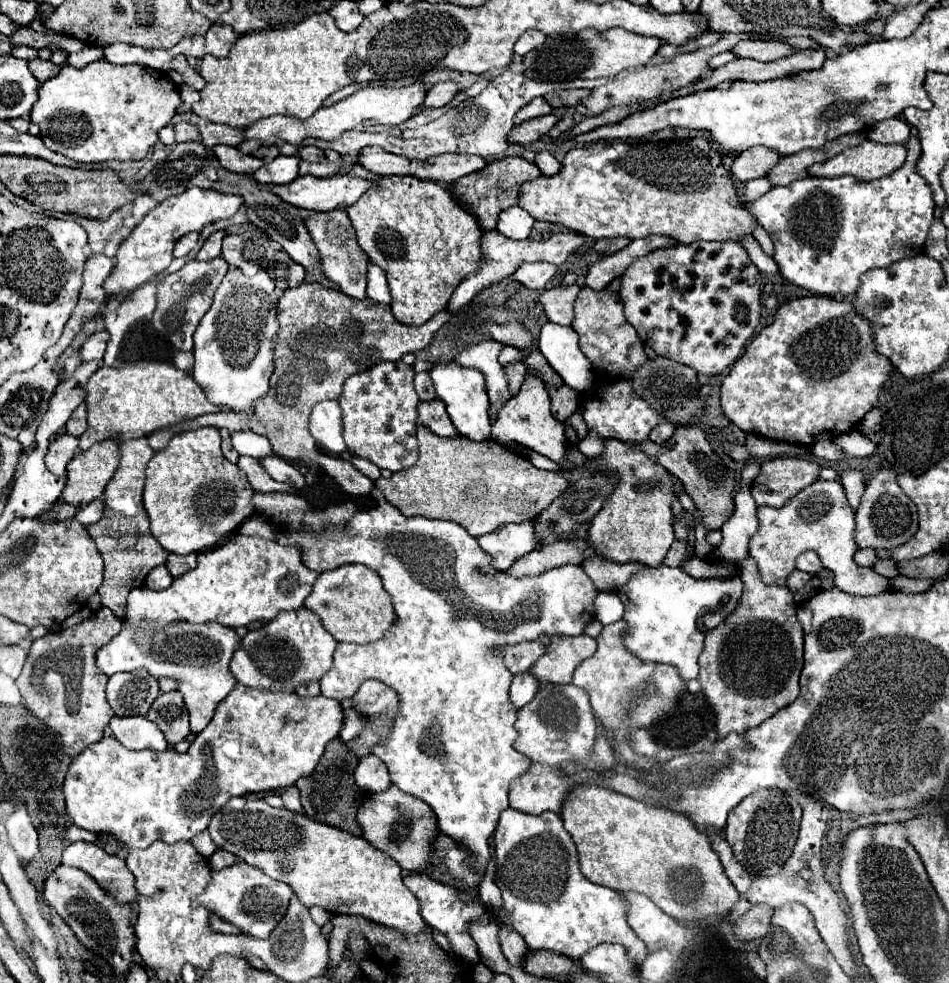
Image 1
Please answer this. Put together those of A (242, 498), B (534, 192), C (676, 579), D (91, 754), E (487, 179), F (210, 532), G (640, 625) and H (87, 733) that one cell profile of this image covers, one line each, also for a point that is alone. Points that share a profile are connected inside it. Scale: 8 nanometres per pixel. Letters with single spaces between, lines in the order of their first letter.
A F
B
C G
D
E
H

